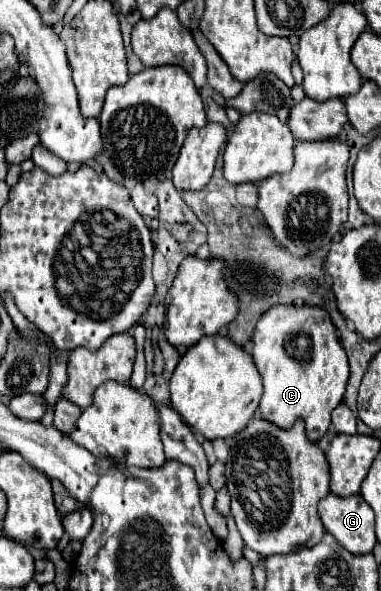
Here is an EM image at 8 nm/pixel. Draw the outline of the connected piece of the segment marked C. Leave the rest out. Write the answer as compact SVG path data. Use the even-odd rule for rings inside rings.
M273 306L271 310L267 310L263 314L263 318L259 318L255 332L253 332L253 362L261 374L263 380L263 398L259 402L259 414L263 420L283 428L291 428L293 422L297 418L305 420L305 430L307 430L307 438L311 442L317 442L329 428L331 424L331 412L335 410L335 406L339 406L343 402L343 394L345 394L345 386L347 386L347 378L349 378L349 362L347 362L347 354L341 348L341 342L337 340L337 336L323 336L321 340L321 356L303 356L299 348L299 332L303 330L307 320L315 320L317 324L329 322L329 314L321 308L297 308L297 306Z

